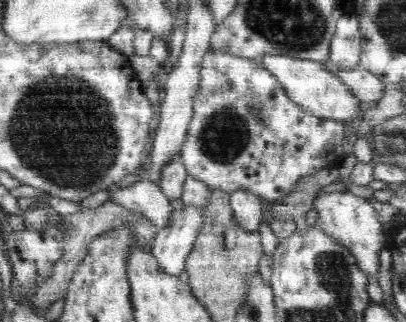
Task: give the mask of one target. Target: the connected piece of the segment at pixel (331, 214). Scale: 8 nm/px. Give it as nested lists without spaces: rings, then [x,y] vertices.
[[[333,190],[318,194],[312,202],[312,208],[318,213],[318,221],[322,222],[321,230],[352,253],[358,267],[366,273],[368,278],[378,279],[380,274],[379,255],[381,250],[386,248],[387,238],[383,234],[383,226],[369,199],[354,195],[350,191]]]

